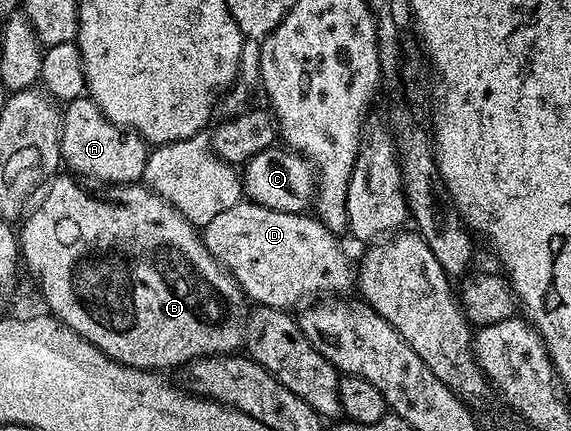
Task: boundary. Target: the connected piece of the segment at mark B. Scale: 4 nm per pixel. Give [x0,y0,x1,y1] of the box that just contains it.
[18,174,249,373]

